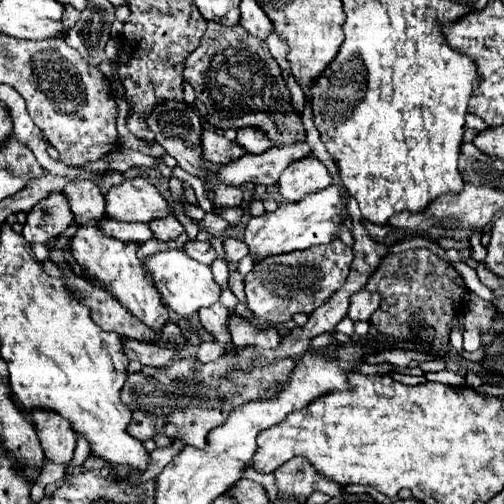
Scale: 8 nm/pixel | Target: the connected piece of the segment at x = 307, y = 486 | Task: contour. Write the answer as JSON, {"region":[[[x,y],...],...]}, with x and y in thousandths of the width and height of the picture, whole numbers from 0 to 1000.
{"region":[[[577,911],[573,919],[546,931],[542,942],[554,966],[554,978],[565,978],[573,986],[609,990],[621,974],[637,974],[657,986],[681,982],[677,966],[669,966],[665,958],[653,958],[649,950],[637,950],[637,942],[629,942],[629,935],[613,927],[613,919],[597,919],[597,911]]]}

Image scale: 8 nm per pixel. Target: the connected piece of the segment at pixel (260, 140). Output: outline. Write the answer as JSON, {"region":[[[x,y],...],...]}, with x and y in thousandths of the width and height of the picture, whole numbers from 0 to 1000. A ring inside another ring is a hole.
{"region":[[[470,256],[470,284],[490,300],[490,304],[522,304],[534,296],[534,276],[518,268],[510,256]]]}

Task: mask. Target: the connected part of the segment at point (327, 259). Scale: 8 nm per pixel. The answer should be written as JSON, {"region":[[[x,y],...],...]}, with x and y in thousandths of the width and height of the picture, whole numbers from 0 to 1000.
{"region":[[[661,474],[649,486],[621,486],[605,498],[530,514],[534,542],[522,542],[522,522],[514,522],[486,550],[490,609],[506,625],[506,645],[514,653],[534,653],[550,641],[573,637],[585,621],[621,621],[629,609],[637,609],[637,601],[649,601],[649,593],[685,562],[696,534],[696,518],[696,490],[688,490],[673,474]]]}

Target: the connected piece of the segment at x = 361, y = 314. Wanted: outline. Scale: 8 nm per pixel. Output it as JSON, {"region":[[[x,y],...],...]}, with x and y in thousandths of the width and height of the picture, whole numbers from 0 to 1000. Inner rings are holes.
{"region":[[[716,573],[712,581],[700,585],[696,605],[692,605],[692,633],[696,637],[728,637],[736,621],[752,609],[752,585],[736,581],[728,573]]]}

